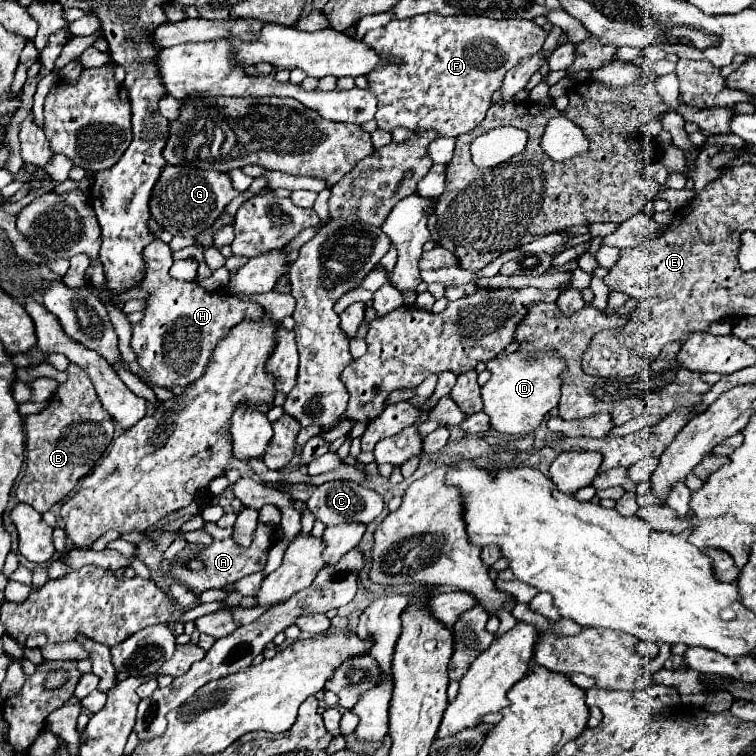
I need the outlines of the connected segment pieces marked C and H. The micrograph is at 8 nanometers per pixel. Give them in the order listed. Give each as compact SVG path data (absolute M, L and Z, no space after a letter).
M329 481L319 485L313 495L307 499L309 511L315 515L317 521L325 523L325 527L339 525L339 523L363 523L369 525L379 513L383 511L383 497L367 487L361 487L353 481Z
M163 241L149 243L143 249L143 261L145 275L137 283L137 289L147 291L147 307L143 319L133 325L131 349L153 385L167 389L177 385L187 387L205 373L217 343L243 319L259 321L259 317L263 317L263 307L255 301L239 299L227 289L207 291L199 283L173 279L169 275L173 263L171 249Z

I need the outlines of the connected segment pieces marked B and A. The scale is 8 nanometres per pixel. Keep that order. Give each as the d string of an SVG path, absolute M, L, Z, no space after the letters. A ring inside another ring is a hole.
M69 365L67 381L59 383L55 395L47 401L47 407L25 417L27 471L15 489L15 497L21 503L29 503L39 513L49 511L55 503L63 501L75 489L77 481L97 465L113 441L113 429L115 423L103 409L89 377L83 375L79 367Z
M257 523L257 529L253 533L253 541L251 541L249 547L237 545L233 537L227 537L225 541L213 541L209 545L189 543L183 551L179 551L177 561L171 563L167 575L173 581L183 583L193 593L201 593L205 589L223 589L225 585L233 585L235 581L239 581L239 579L243 579L251 573L263 571L265 561L267 561L267 551L269 551L271 543L275 543L275 541L277 541L277 529L271 527L271 525L265 525L265 523ZM193 559L201 561L203 569L199 569L199 571L189 569L189 561L193 561Z

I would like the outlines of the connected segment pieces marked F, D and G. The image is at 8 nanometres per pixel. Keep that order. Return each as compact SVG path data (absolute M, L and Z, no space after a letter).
M435 13L415 15L411 19L393 19L385 27L371 29L365 33L363 43L371 47L379 57L395 57L401 63L377 65L367 73L369 89L377 97L375 121L379 129L393 131L395 127L411 129L413 133L435 131L441 137L457 137L471 131L483 121L491 107L491 95L499 89L503 75L515 67L523 57L541 51L547 33L527 19L491 19L483 15L453 15L443 17Z
M547 351L539 357L519 357L513 353L505 359L487 361L491 379L481 387L483 411L491 419L491 427L505 435L529 435L535 431L545 415L559 403L559 373L565 369L563 357Z
M165 165L153 191L151 191L151 217L159 223L159 227L167 233L181 235L181 237L195 237L195 233L201 233L203 229L209 229L223 213L225 205L231 203L241 195L233 189L231 179L225 173L215 171L203 171L195 167L175 167Z

